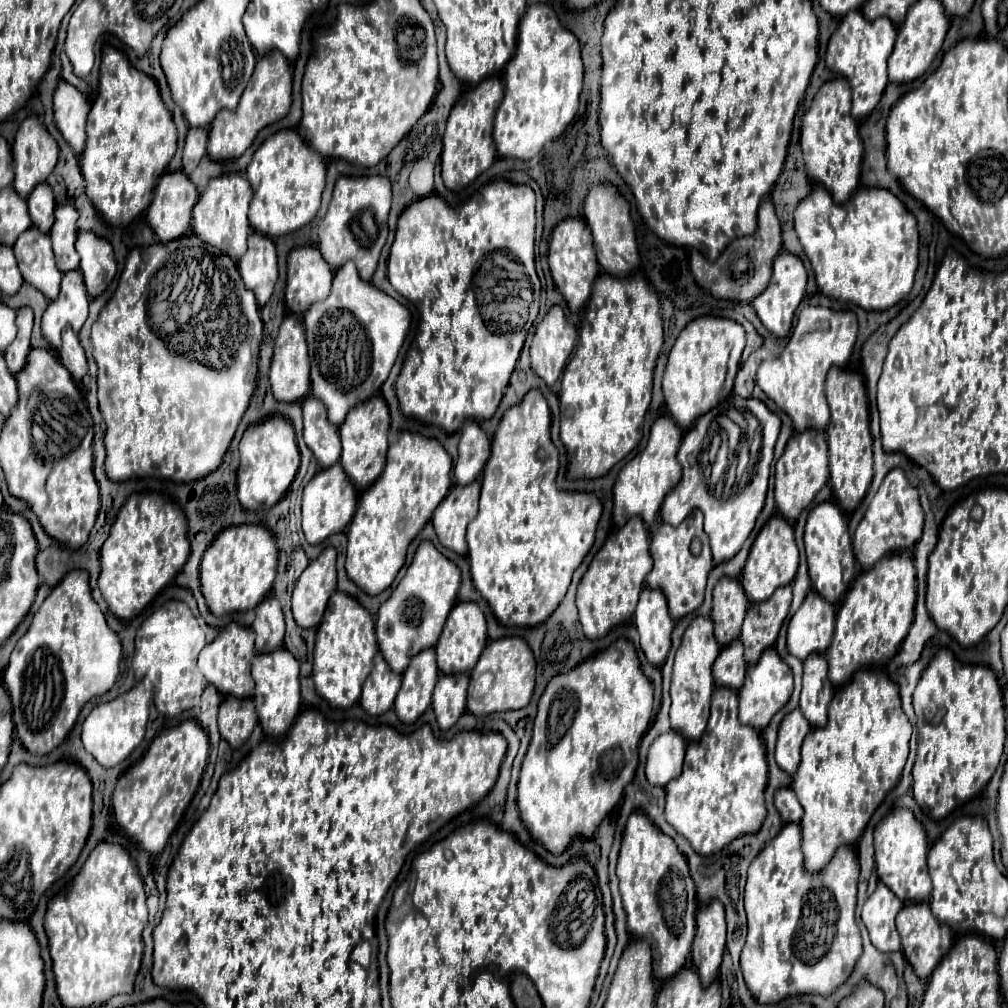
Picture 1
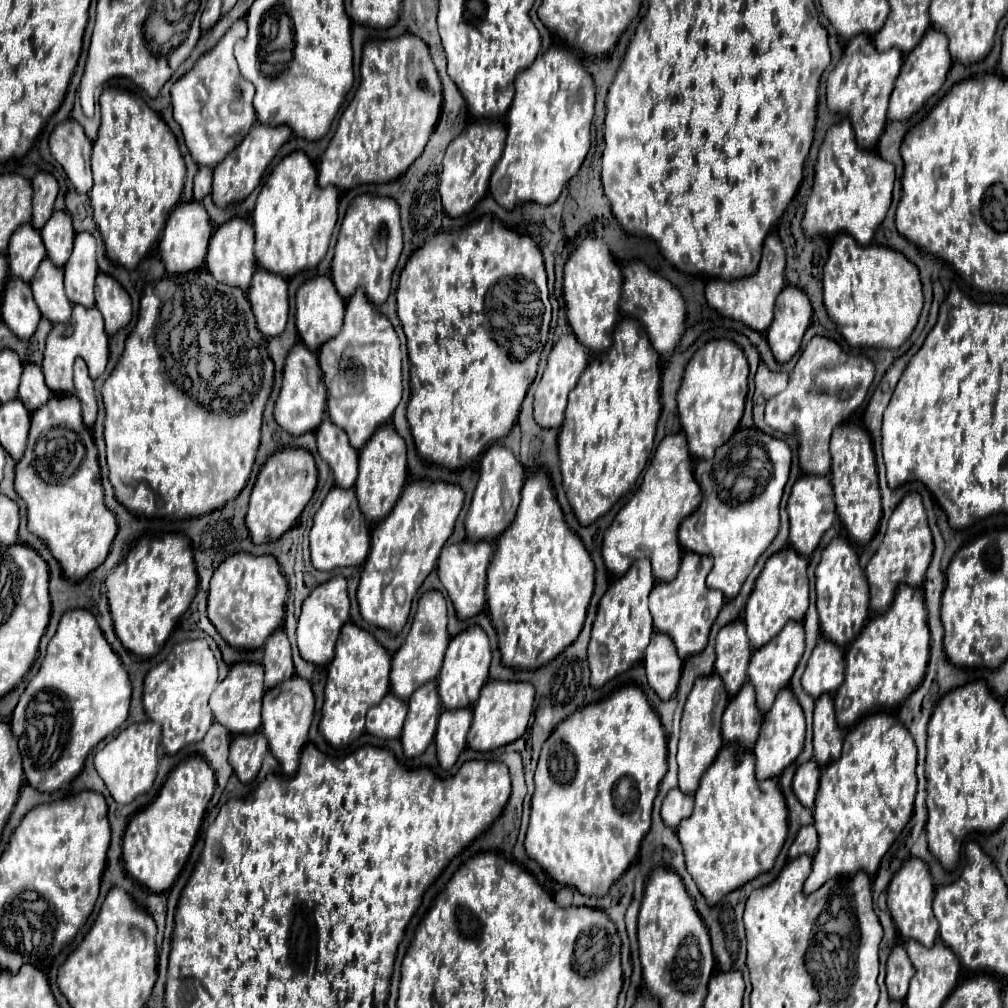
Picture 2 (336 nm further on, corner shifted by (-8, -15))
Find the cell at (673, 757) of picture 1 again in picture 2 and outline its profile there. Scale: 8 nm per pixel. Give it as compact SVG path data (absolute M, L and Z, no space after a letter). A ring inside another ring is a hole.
M672 788L662 802L662 820L666 826L676 828L682 818L692 814L692 808L694 808L694 796L684 794L680 788Z

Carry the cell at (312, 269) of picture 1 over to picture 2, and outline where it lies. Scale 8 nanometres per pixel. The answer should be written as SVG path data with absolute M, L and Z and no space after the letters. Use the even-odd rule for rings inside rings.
M328 276L310 278L298 288L298 294L296 294L296 328L298 328L302 342L310 350L316 352L322 346L322 342L336 336L342 328L342 320L344 320L344 300L338 296L338 292L336 292L336 288Z

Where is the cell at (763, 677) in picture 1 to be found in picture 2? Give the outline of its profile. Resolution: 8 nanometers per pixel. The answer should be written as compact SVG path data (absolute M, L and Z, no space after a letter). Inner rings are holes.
M786 686L786 688L782 688L782 692L778 692L770 712L764 714L760 736L754 744L758 780L778 778L782 774L782 770L798 758L798 754L802 752L802 746L804 746L804 732L806 732L806 722L804 722L802 706L798 704L792 690Z

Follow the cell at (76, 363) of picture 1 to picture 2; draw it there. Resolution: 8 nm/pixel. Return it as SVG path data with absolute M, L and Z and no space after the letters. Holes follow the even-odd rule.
M78 358L74 362L74 392L82 404L82 416L84 416L84 424L88 428L92 428L94 420L96 420L96 396L94 396L94 382L88 374L88 368L84 364L82 358Z

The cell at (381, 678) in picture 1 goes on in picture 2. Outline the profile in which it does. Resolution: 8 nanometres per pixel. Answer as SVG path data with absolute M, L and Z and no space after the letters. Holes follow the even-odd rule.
M388 692L380 704L366 714L366 730L376 738L398 738L406 718L406 702Z

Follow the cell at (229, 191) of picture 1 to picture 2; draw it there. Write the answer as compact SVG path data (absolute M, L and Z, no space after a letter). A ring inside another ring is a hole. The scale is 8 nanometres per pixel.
M232 218L218 226L214 230L214 236L210 238L208 244L208 256L206 256L206 266L208 272L218 280L228 286L238 286L242 290L248 290L252 274L256 272L256 256L254 256L254 228L250 222L242 218Z

